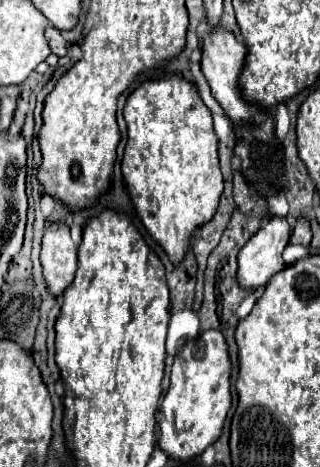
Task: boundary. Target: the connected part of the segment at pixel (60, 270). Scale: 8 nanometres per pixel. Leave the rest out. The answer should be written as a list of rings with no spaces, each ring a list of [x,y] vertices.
[[[61,220],[45,228],[41,266],[51,294],[59,298],[63,290],[73,282],[77,270],[77,246],[71,240],[69,226]]]

